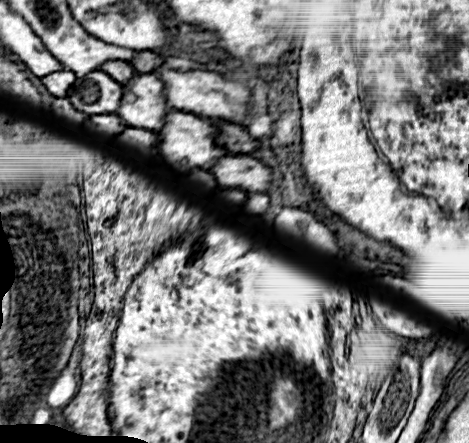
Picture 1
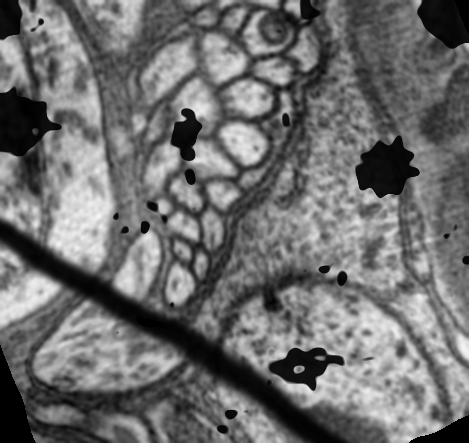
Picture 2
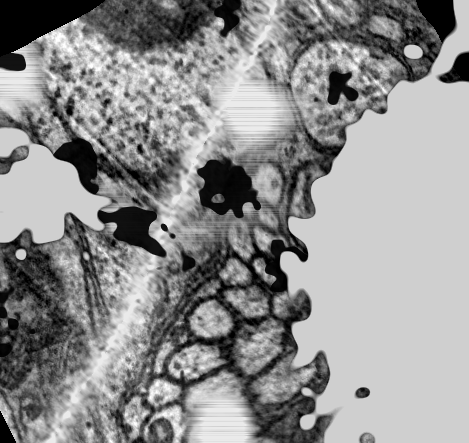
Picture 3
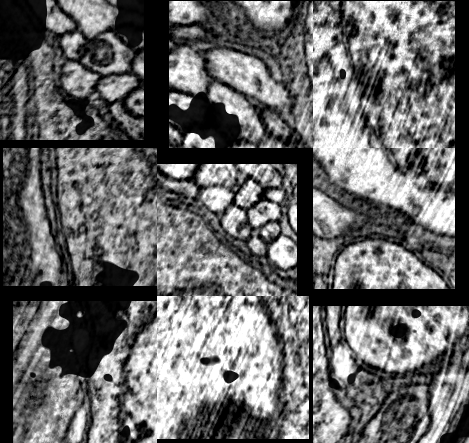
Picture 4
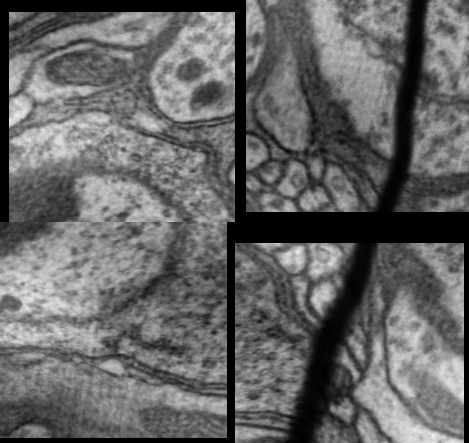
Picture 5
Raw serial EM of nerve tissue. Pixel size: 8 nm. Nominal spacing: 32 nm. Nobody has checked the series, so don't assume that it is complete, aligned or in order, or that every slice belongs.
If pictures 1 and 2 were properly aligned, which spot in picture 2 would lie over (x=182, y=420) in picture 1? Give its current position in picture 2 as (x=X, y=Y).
(x=395, y=434)

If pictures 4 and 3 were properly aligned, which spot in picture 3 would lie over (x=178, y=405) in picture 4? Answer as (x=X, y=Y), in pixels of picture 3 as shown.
(x=118, y=58)

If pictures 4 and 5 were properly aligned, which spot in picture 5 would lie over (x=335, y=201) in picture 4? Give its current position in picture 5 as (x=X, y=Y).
(x=303, y=92)

